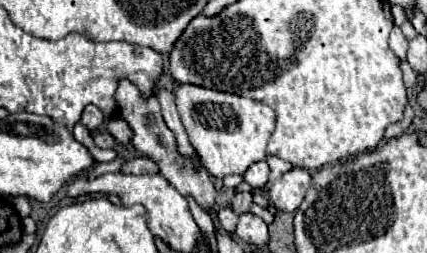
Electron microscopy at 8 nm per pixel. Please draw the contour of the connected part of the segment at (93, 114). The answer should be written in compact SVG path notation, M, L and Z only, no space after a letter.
M87 105L87 107L83 109L81 123L83 123L89 131L95 131L95 129L103 123L103 113L101 113L99 107L95 107L95 105Z

